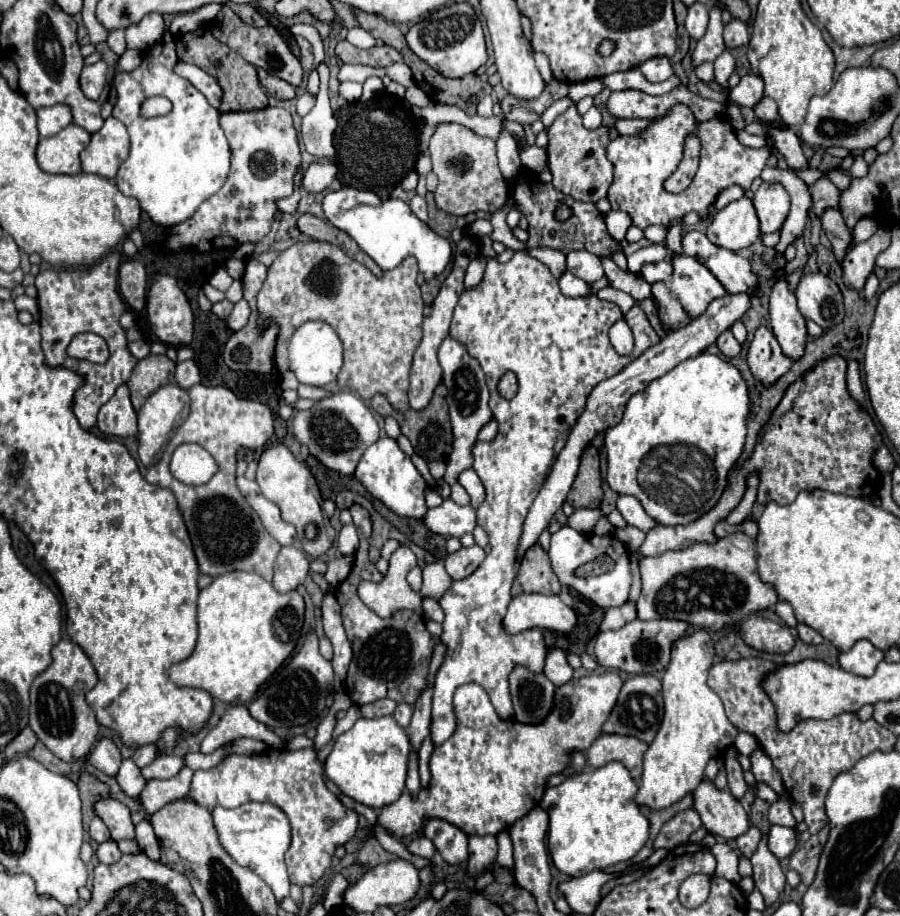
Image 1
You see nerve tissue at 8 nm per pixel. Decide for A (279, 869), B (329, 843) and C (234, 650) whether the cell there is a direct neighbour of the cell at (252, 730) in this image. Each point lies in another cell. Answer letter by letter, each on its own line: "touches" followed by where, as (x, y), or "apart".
A: apart
B: touches (276, 747)
C: touches (236, 703)

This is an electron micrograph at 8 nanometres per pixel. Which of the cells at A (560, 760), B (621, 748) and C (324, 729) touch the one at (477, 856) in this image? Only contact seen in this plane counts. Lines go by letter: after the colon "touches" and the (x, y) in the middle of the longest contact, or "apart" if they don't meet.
A: touches (482, 835)
B: apart
C: apart

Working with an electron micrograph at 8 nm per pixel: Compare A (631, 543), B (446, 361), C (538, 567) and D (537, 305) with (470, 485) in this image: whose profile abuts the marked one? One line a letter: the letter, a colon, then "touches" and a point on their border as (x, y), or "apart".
A: apart
B: touches (461, 472)
C: apart
D: touches (483, 485)

